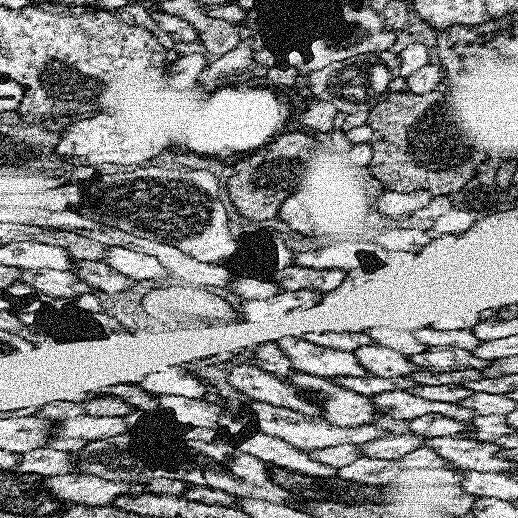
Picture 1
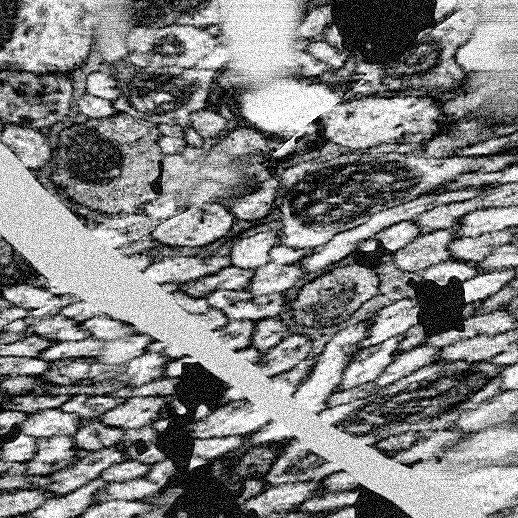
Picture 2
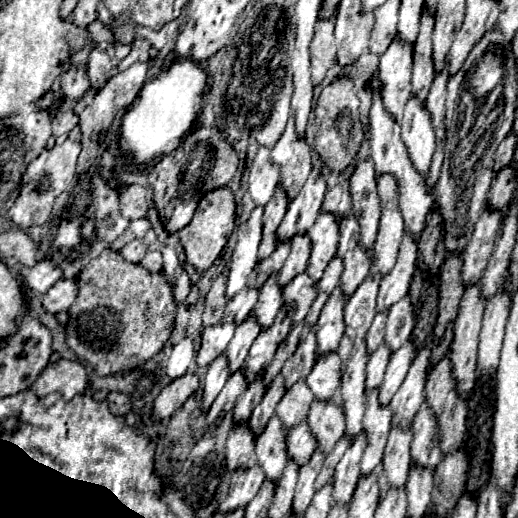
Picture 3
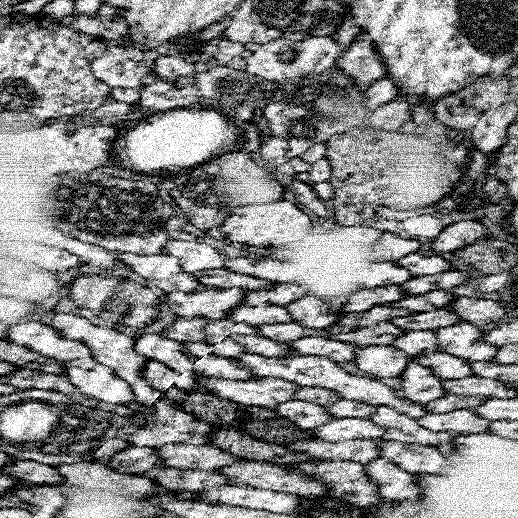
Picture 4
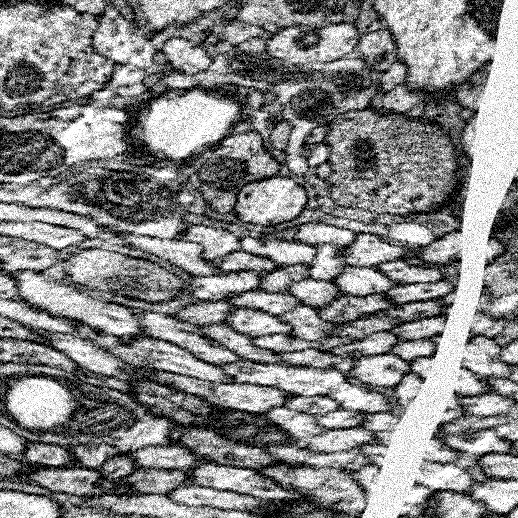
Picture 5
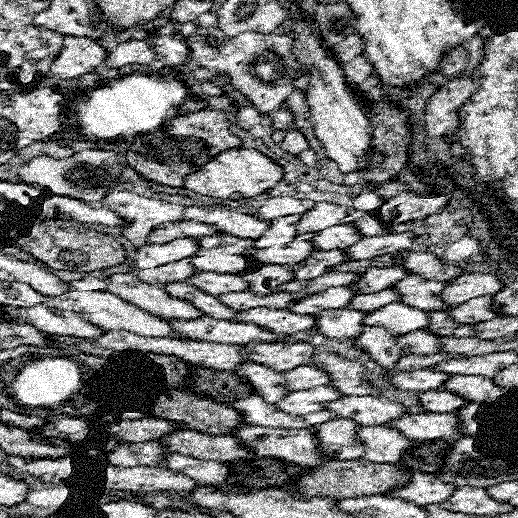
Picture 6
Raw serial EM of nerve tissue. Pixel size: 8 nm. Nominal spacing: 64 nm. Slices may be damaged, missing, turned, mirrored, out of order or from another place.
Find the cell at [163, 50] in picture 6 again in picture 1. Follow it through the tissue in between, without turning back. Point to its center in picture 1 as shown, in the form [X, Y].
[183, 31]

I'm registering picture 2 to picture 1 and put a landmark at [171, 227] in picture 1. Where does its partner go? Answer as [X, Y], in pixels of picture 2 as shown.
[332, 214]

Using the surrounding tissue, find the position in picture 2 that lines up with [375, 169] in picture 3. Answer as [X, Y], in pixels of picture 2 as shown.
[324, 343]

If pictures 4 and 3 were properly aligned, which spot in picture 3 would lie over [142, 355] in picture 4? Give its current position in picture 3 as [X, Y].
[377, 157]

